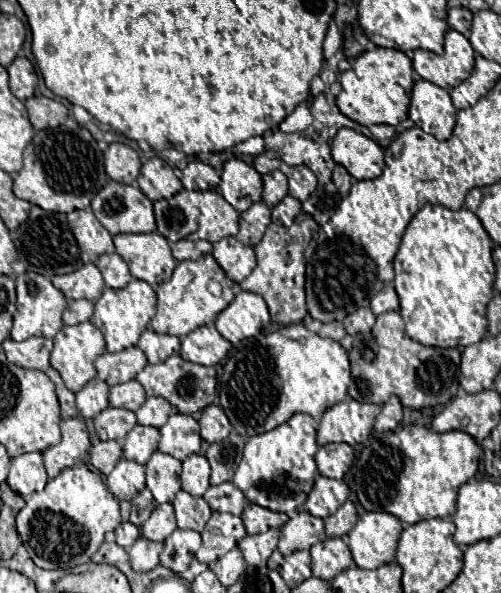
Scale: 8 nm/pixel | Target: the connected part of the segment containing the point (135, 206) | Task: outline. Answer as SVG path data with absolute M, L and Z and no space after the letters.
M108 181L92 199L92 209L112 235L156 231L152 201L136 185Z

